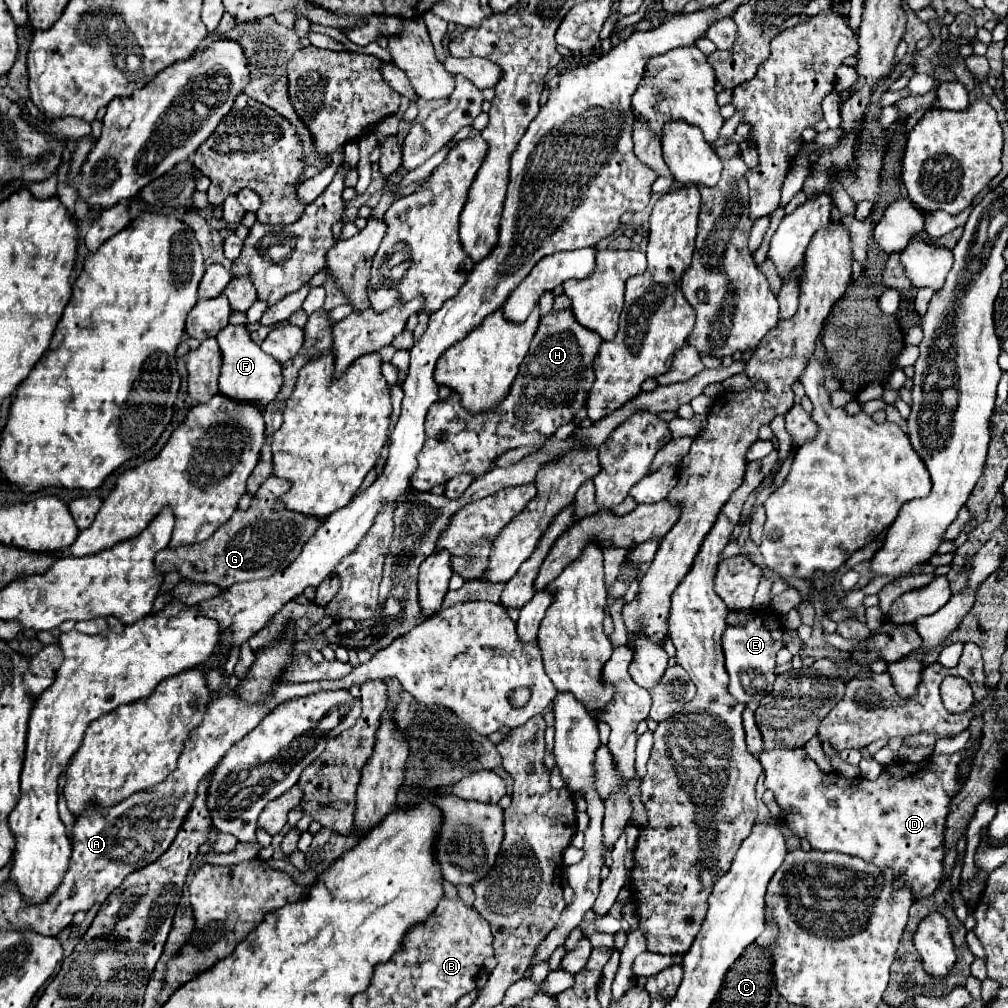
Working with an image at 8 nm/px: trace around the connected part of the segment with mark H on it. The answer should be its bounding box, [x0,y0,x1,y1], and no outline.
[410,309,602,491]

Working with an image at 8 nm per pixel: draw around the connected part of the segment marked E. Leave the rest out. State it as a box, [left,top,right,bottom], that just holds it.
[722,607,786,703]

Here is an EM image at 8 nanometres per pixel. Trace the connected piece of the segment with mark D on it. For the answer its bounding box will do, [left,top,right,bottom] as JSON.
[760,741,978,899]

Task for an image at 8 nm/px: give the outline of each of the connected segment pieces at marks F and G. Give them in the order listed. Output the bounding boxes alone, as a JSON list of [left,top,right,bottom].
[[218,325,282,409],[154,475,320,591]]

